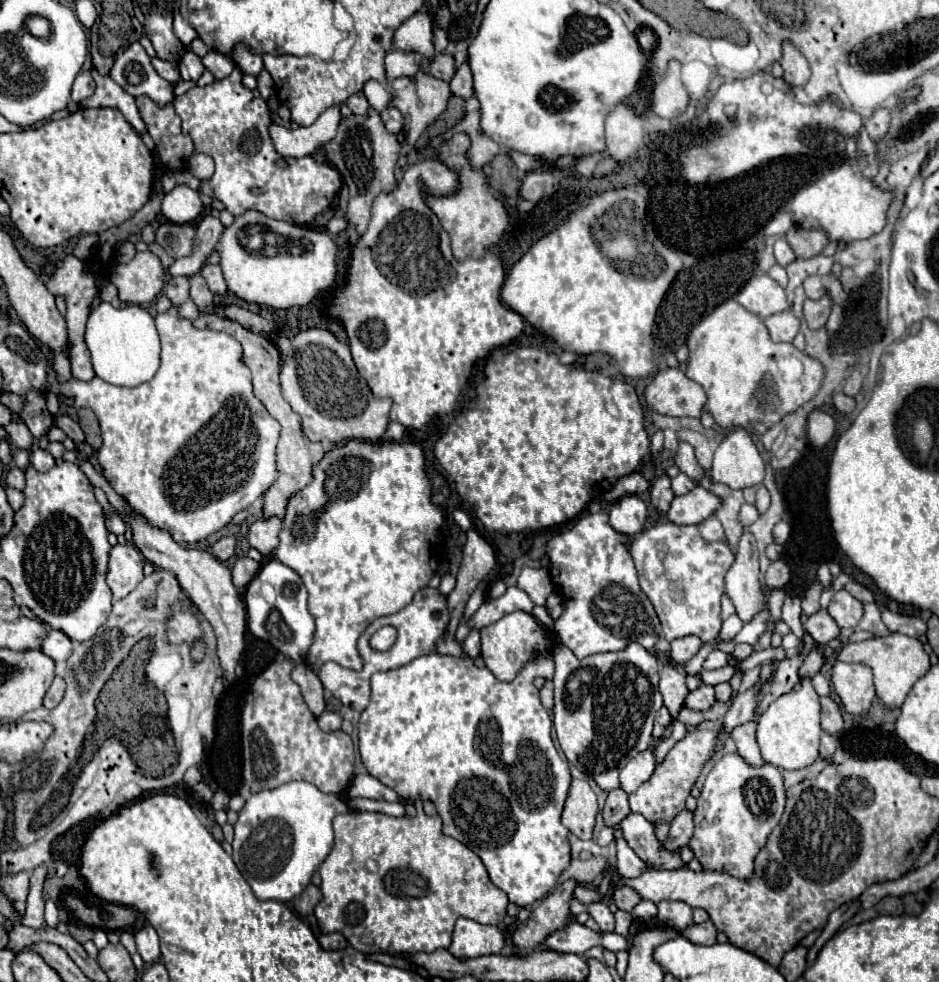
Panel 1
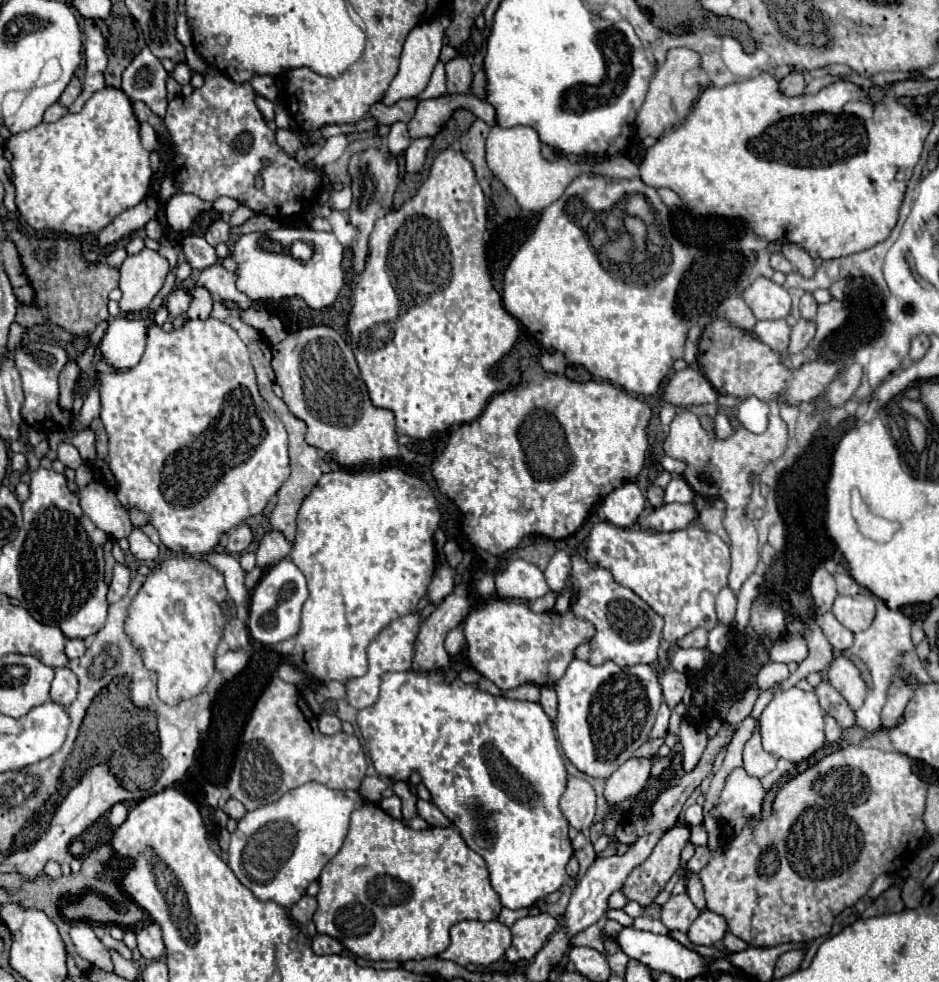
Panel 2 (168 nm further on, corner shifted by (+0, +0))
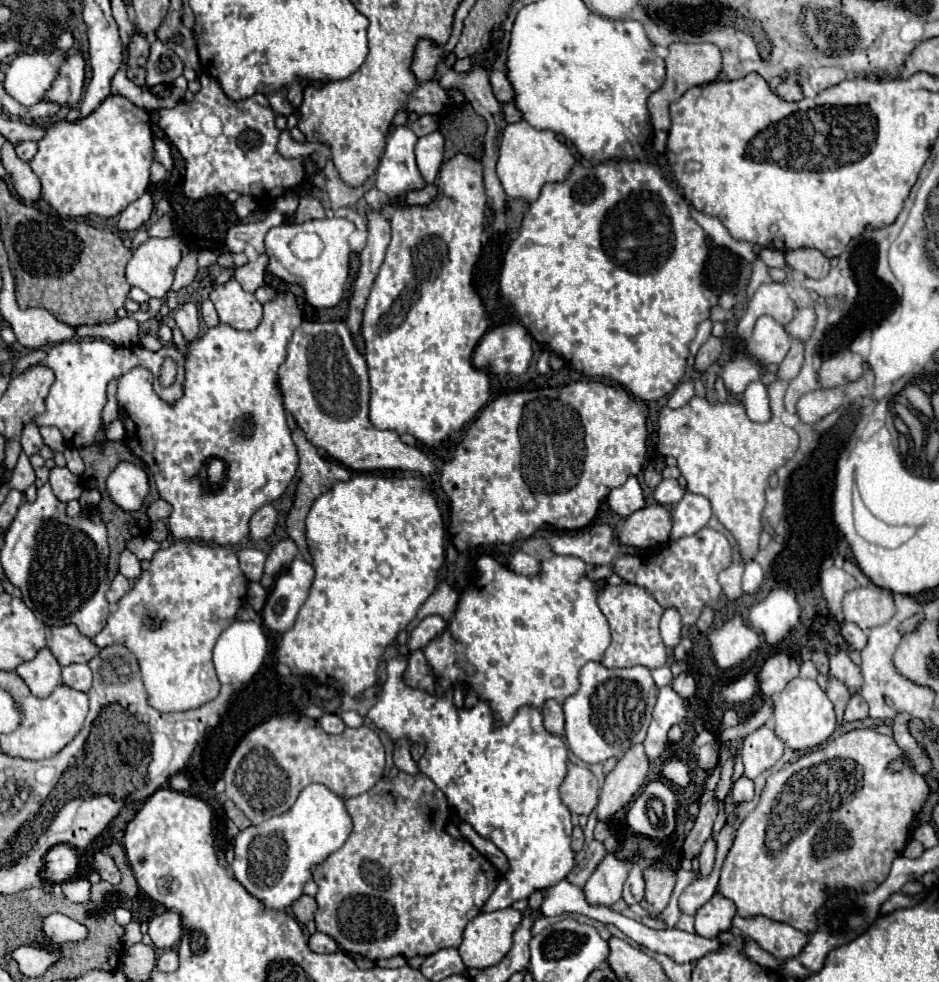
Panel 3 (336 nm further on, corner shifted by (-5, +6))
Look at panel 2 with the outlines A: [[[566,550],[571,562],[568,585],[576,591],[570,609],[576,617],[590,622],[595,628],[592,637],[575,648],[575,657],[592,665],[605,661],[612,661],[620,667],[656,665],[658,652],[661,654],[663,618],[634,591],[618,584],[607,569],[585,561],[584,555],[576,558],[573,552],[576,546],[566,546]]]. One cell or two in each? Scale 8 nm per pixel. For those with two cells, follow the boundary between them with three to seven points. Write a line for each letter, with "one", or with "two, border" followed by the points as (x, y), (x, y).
A: one

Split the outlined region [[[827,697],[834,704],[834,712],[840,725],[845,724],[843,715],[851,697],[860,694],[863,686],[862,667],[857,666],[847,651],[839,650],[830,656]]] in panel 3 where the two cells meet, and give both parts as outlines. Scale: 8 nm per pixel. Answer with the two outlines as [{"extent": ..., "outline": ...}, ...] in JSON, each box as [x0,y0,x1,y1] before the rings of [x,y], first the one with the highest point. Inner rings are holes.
[{"extent":[829,650,863,695],"outline":[[[839,650],[830,656],[829,675],[838,678],[850,688],[852,695],[860,694],[863,686],[862,667],[857,666],[848,656],[847,651]]]},{"extent":[826,675,853,725],"outline":[[[828,675],[828,682],[826,686],[827,697],[830,698],[834,704],[834,712],[840,725],[845,724],[843,715],[845,707],[851,697],[853,697],[850,688],[846,687],[844,683],[838,678]]]}]

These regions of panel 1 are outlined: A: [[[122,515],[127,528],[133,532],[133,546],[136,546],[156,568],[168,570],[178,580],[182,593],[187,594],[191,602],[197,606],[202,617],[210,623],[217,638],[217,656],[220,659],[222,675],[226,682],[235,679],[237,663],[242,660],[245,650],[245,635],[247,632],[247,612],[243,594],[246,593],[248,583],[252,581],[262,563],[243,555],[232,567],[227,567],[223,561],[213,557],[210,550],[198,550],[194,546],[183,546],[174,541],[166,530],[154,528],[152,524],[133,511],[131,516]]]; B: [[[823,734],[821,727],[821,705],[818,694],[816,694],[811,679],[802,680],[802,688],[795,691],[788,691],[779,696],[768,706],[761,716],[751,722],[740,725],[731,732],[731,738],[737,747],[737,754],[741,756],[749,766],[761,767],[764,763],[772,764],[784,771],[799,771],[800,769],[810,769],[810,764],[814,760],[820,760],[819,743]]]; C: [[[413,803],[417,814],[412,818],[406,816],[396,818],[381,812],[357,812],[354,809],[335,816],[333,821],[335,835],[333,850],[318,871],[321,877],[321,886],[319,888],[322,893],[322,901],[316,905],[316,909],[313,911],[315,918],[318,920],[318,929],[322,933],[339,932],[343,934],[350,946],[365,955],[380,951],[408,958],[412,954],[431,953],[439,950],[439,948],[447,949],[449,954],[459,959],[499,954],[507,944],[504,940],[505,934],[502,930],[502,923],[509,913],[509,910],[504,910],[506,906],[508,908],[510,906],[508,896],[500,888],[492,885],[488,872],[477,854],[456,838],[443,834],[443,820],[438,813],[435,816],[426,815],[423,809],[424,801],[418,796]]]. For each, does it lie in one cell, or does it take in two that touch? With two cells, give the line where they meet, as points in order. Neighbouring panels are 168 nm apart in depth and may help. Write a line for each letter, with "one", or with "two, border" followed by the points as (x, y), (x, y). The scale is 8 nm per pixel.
A: two, border (230, 567), (233, 585), (242, 597)
B: two, border (756, 720), (756, 743), (761, 758), (765, 762)
C: two, border (501, 926), (461, 916), (454, 923), (448, 948)

